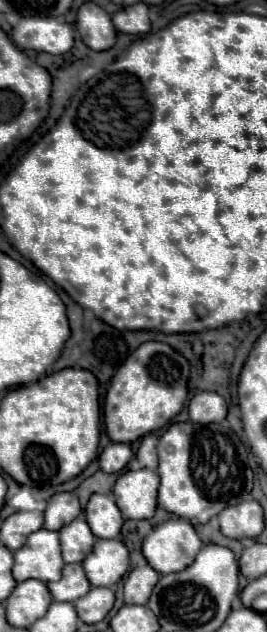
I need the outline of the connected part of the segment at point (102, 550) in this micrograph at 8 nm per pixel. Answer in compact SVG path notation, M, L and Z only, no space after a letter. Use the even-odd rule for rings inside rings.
M97 539L91 555L83 561L87 579L95 587L111 587L129 569L129 551L121 541Z

